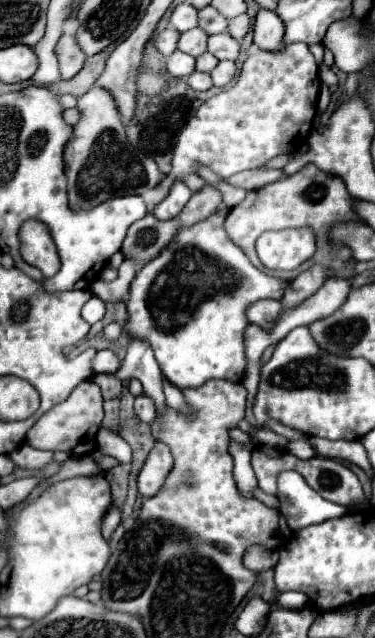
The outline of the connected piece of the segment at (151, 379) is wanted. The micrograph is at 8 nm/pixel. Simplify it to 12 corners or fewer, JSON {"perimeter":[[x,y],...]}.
{"perimeter":[[129,338],[115,378],[141,380],[145,394],[165,408],[161,370],[145,340]]}

